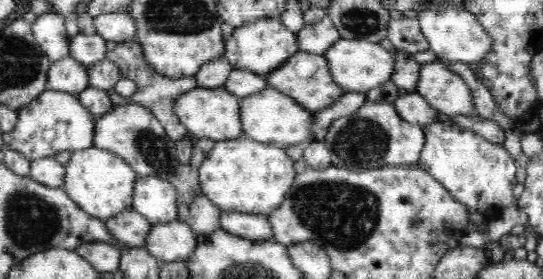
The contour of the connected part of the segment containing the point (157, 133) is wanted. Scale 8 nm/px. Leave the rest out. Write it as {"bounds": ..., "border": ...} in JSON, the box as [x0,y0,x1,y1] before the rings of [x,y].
{"bounds":[95,103,203,208],"border":[[[135,103],[116,105],[103,116],[97,117],[95,124],[95,148],[114,152],[124,158],[135,169],[139,178],[155,176],[171,183],[177,188],[179,206],[189,208],[189,204],[192,204],[195,198],[203,195],[198,170],[193,169],[190,163],[179,162],[175,152],[176,142],[167,136],[163,125],[150,109]]]}

